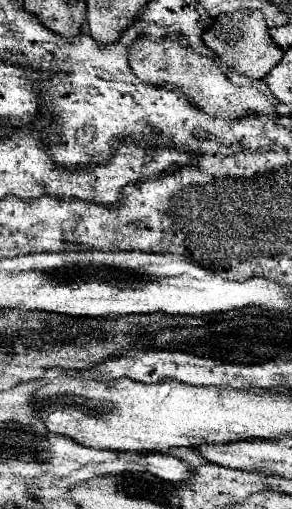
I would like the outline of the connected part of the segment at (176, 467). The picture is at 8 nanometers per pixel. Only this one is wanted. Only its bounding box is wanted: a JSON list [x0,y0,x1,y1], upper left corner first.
[138,455,192,483]

